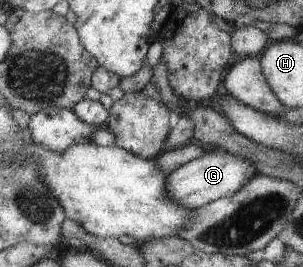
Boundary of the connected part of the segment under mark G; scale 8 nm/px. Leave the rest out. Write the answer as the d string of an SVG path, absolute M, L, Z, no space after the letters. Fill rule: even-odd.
M210 147L206 148L199 157L170 171L167 174L169 175L167 189L175 202L192 210L238 191L253 174L255 174L253 162L248 162L246 158L235 157L227 150L221 151Z

